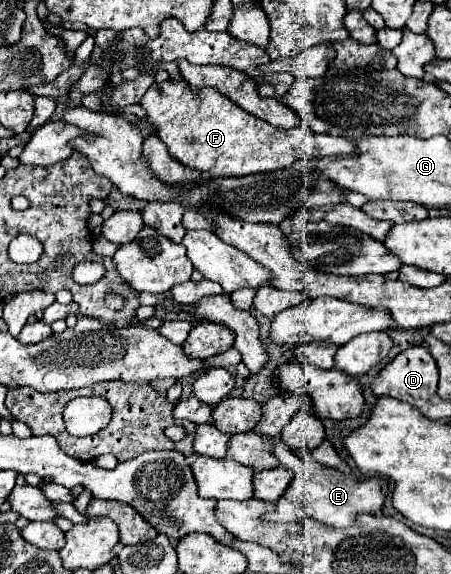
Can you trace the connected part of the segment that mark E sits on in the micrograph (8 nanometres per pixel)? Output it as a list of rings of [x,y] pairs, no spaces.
[[[272,437],[272,453],[280,461],[284,469],[290,469],[294,473],[294,479],[290,481],[290,487],[276,503],[276,511],[264,515],[266,521],[276,523],[290,523],[304,517],[316,517],[318,521],[330,525],[330,527],[348,527],[358,513],[380,513],[382,503],[388,495],[388,481],[380,477],[370,479],[356,479],[354,475],[344,475],[338,469],[330,469],[312,457],[296,455],[292,447],[288,447],[280,437]]]

